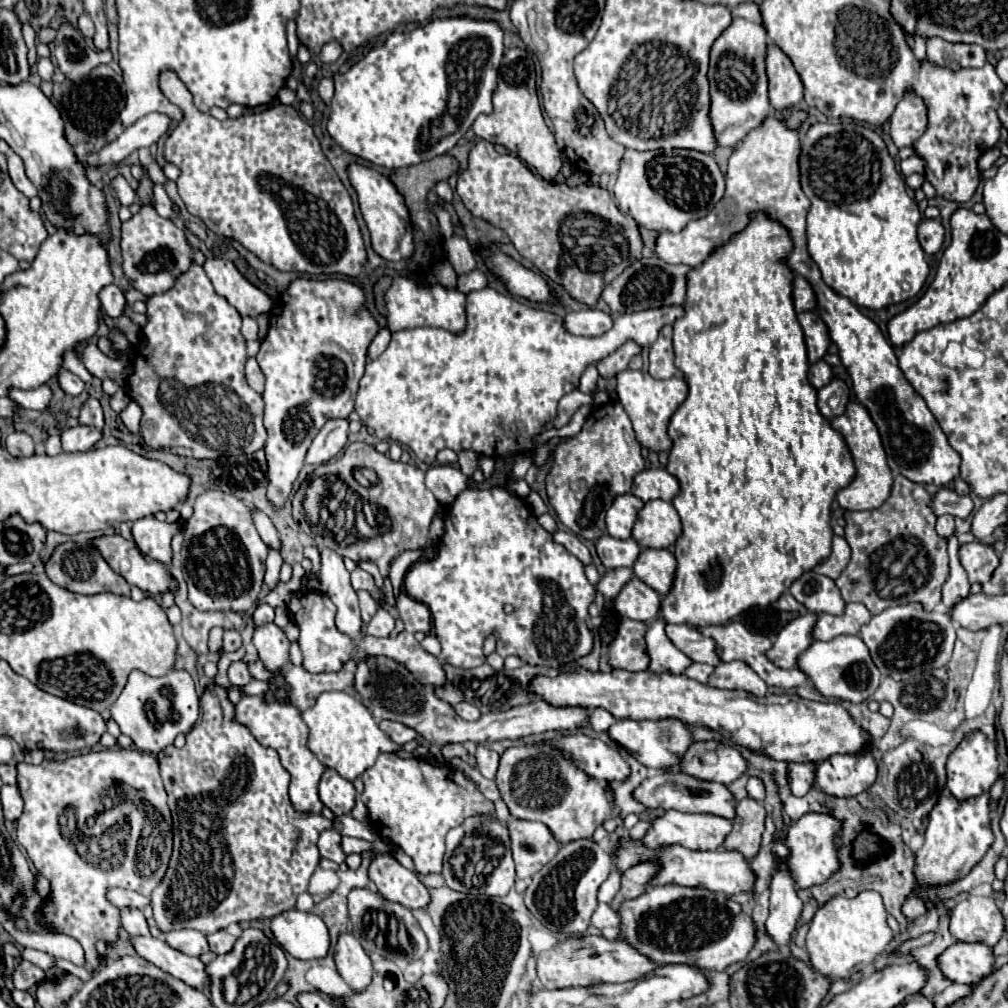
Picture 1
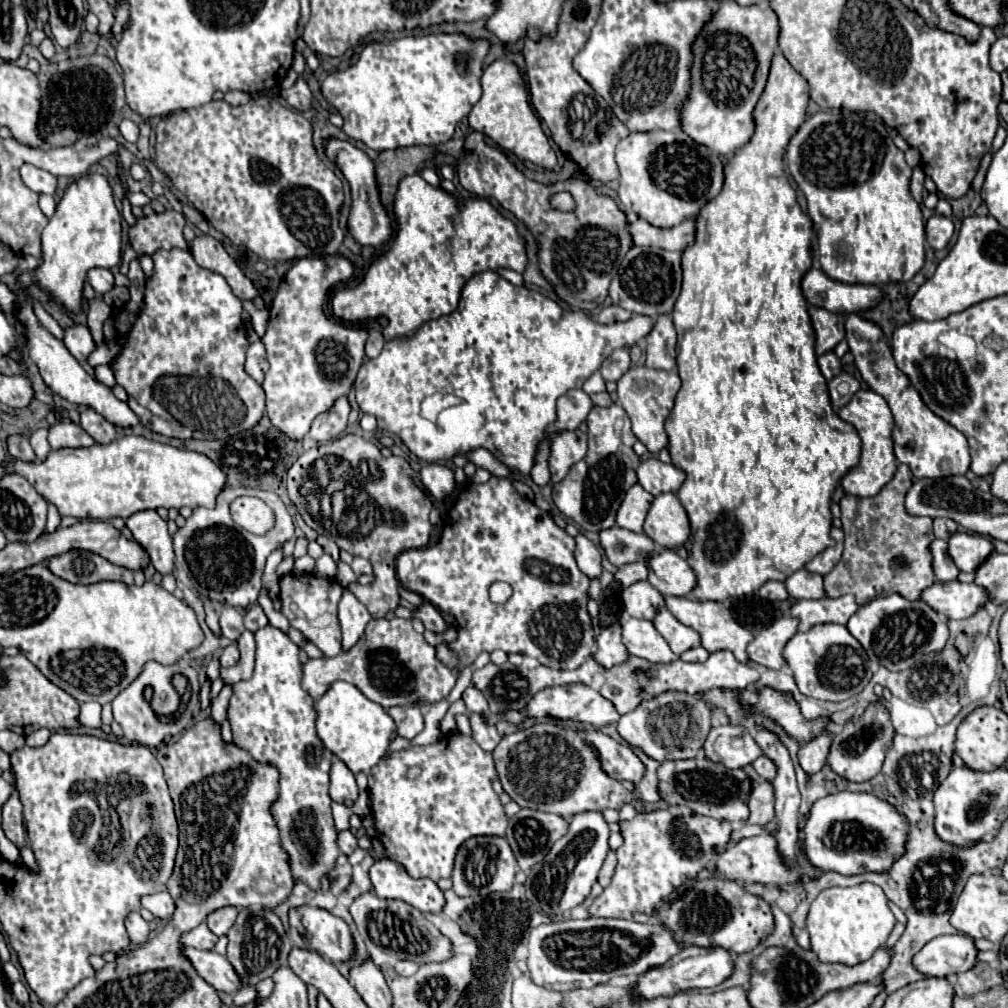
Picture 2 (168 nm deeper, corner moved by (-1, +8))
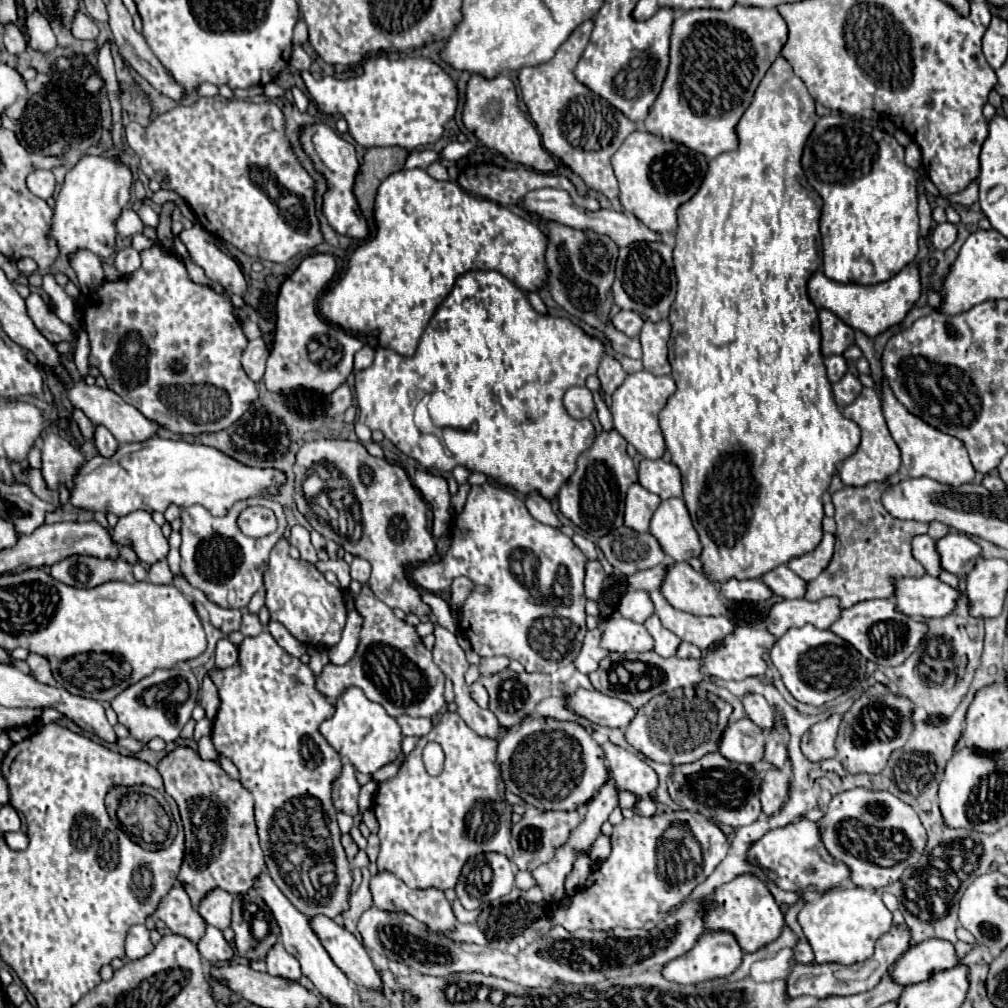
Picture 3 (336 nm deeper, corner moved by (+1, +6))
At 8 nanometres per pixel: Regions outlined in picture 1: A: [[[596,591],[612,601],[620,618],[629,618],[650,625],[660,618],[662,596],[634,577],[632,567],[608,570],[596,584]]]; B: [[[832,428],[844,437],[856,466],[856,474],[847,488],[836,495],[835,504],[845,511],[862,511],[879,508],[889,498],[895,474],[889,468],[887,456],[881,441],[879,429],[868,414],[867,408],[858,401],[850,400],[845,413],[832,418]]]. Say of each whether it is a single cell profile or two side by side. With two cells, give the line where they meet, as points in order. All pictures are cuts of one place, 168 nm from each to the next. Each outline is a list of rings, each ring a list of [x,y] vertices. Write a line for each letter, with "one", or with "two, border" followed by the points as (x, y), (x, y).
A: two, border (633, 576), (621, 589), (612, 601)
B: one

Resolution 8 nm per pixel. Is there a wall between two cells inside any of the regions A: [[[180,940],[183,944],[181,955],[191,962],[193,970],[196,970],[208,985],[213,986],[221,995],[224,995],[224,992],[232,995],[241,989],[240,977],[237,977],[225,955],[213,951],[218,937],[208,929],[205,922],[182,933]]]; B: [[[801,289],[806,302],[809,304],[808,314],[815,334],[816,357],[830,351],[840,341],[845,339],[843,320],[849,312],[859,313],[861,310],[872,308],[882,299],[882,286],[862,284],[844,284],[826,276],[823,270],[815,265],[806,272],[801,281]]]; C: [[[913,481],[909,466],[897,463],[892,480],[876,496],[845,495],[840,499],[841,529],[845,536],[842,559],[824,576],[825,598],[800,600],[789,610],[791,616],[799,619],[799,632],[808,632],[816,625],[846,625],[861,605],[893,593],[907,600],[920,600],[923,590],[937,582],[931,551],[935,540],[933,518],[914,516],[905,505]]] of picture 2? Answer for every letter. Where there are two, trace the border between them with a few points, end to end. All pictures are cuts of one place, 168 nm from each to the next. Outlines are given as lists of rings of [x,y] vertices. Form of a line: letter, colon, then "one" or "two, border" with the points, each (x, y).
A: two, border (183, 946), (188, 945), (212, 950)
B: two, border (809, 305), (841, 312), (844, 315)
C: two, border (826, 597), (837, 597), (850, 593), (860, 605)

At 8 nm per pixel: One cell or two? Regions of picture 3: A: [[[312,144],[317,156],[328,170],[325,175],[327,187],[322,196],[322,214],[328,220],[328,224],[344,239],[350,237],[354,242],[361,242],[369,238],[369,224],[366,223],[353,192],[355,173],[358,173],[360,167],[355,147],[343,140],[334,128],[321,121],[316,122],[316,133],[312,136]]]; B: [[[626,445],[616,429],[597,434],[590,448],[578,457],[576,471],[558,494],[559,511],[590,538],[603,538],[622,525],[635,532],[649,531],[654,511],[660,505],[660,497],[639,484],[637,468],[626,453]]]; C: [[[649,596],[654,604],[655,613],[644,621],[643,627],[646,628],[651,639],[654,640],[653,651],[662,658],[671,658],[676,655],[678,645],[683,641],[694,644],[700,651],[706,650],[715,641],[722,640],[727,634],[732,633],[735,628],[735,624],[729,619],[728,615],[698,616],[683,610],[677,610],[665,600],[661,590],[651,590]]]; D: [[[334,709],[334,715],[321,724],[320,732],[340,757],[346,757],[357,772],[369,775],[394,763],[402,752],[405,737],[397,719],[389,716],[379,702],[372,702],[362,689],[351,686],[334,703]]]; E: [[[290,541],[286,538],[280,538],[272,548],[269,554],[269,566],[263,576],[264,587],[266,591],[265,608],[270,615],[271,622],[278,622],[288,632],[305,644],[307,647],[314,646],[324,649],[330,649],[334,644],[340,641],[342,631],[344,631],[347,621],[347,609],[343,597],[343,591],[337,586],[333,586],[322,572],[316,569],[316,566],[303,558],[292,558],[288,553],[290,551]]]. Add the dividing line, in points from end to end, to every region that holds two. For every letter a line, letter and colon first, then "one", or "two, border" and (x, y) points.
A: one
B: two, border (637, 481), (632, 483), (626, 490), (622, 518), (624, 524)
C: two, border (655, 612), (657, 618), (679, 639), (683, 640)
D: one
E: one

